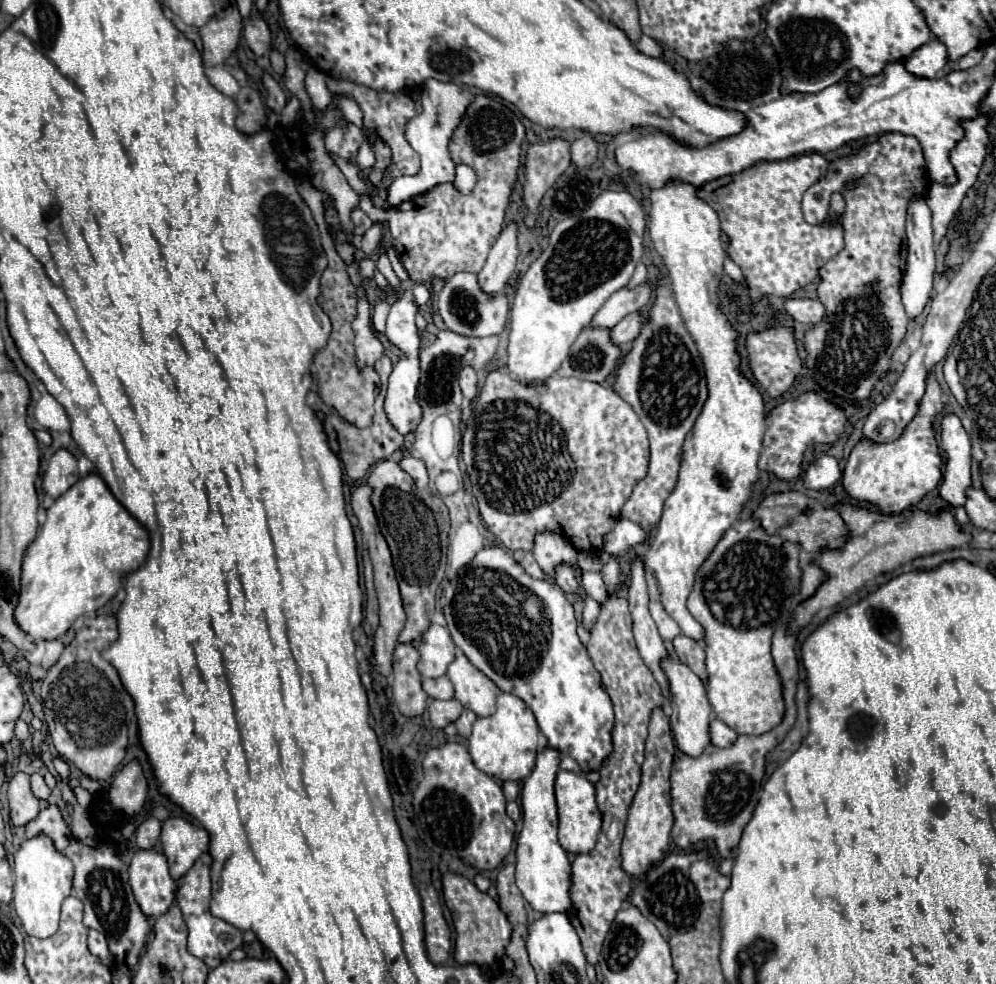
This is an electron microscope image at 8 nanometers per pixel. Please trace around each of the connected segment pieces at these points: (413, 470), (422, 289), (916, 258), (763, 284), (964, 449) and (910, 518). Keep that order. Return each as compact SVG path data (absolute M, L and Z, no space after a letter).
M406 455L400 461L400 467L414 479L418 489L426 489L426 485L428 485L428 473L426 473L426 467L424 467L424 463L420 459L416 459L412 455Z
M416 283L414 285L414 297L416 297L416 303L420 307L424 307L430 301L430 287L424 283Z
M922 197L912 199L908 207L908 221L906 221L906 235L908 235L908 259L906 259L906 273L902 281L902 305L910 321L914 321L926 307L930 293L932 293L932 279L934 279L934 239L932 239L932 211Z
M806 153L786 161L762 161L698 189L698 197L718 213L722 231L730 237L728 257L742 269L754 303L762 295L790 297L796 289L812 283L820 267L844 249L838 217L846 203L840 193L835 193L835 202L829 204L828 225L808 225L800 211L804 191L818 183L826 169L828 161L820 153Z
M954 413L942 417L940 447L946 457L940 497L950 507L962 507L966 501L966 489L972 485L970 481L970 437Z
M850 503L840 505L840 515L850 527L850 539L842 549L822 551L814 563L828 573L828 581L820 585L814 597L800 603L792 613L790 631L796 631L810 623L810 619L820 609L832 609L840 605L846 597L856 593L864 583L876 579L880 573L894 571L902 563L910 563L916 557L934 555L948 549L962 549L970 543L970 535L960 531L952 511L944 511L938 517L928 515L924 511L904 511L898 515L886 515L880 511L854 509Z

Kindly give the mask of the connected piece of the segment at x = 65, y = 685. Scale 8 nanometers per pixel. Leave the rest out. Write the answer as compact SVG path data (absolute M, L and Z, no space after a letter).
M96 615L84 623L74 641L42 681L42 705L56 751L74 763L90 779L110 779L122 763L128 745L128 725L134 719L134 703L116 669L102 659L102 649L118 639L114 615Z

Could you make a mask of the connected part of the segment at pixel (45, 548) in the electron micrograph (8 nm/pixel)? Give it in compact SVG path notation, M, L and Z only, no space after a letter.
M94 471L86 479L80 479L70 491L52 503L46 511L46 521L40 527L36 539L26 547L22 561L20 599L14 609L16 625L32 637L32 641L60 639L68 633L72 623L84 615L104 607L120 589L124 575L136 571L148 555L150 539L148 531L114 499L108 485Z

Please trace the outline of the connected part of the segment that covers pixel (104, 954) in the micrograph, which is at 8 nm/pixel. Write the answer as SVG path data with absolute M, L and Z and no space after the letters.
M94 929L88 931L88 949L90 949L92 955L98 955L108 967L112 965L112 955L108 951L108 945L106 945L102 933L96 933Z

